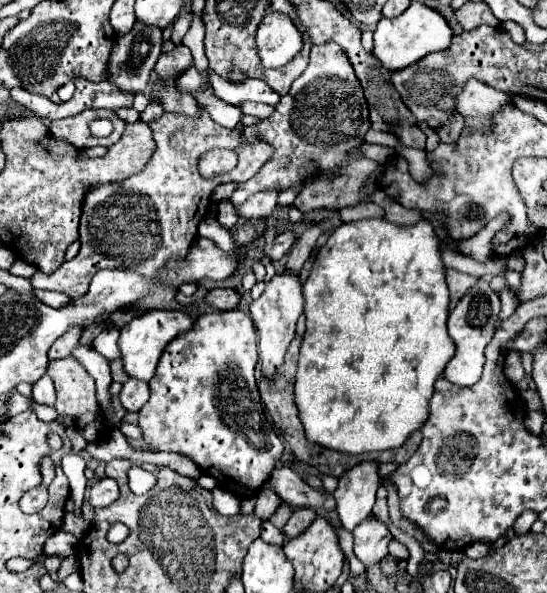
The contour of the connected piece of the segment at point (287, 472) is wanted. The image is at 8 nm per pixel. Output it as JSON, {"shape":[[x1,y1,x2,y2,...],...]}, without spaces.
{"shape":[[276,466,260,490,264,490,264,488,270,488,282,502,288,502,292,506,310,506,310,508,318,508,318,510,326,510,326,512,334,510,334,498,330,492,320,494,318,490,310,488,288,466]]}

